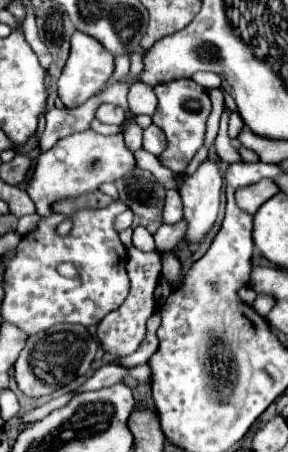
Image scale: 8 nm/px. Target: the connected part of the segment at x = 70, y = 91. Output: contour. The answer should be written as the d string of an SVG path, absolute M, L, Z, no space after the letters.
M75 32L71 36L69 60L57 80L57 94L67 108L75 108L83 104L85 100L89 100L91 96L95 96L101 90L101 86L107 82L111 72L113 72L113 56L95 38L83 32Z

